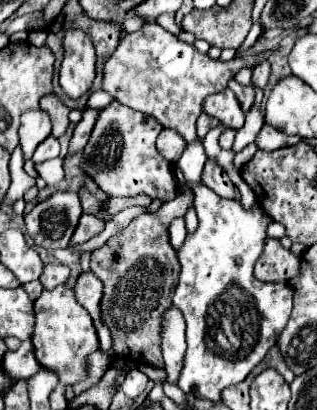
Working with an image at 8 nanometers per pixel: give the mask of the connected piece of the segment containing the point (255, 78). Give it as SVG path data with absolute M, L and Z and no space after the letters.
M262 62L252 68L252 84L258 88L264 88L270 78L270 62Z

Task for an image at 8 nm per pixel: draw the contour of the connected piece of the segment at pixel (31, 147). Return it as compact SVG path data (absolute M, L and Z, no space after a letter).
M30 110L22 114L22 124L20 124L20 148L24 154L24 162L32 158L36 146L50 136L52 124L50 118L44 110Z

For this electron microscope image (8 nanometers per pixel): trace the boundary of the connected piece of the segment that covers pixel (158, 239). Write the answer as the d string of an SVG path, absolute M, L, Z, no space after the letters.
M182 186L178 190L178 196L166 202L158 212L140 214L128 224L128 228L124 228L120 234L112 236L102 248L92 252L90 270L104 284L104 296L100 300L102 324L110 328L114 344L110 352L98 350L90 354L88 360L90 374L84 382L74 386L76 394L82 394L90 386L98 384L116 358L164 368L158 332L160 332L162 314L172 304L172 296L174 296L174 288L178 286L178 272L180 272L178 256L170 246L166 226L174 218L184 216L188 208L192 208L192 204L194 204L194 194L188 190L188 186Z

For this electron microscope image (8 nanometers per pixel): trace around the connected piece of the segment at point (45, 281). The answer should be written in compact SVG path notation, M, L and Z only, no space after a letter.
M46 264L42 270L42 276L40 276L40 282L46 290L52 290L52 288L64 284L68 274L70 274L70 268L66 268L62 264Z

